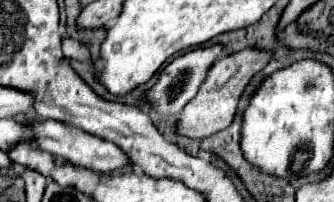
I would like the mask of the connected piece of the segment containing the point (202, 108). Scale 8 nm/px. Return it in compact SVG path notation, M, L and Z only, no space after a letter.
M246 47L246 49L236 51L232 55L220 57L210 67L210 75L202 83L202 89L198 91L198 95L178 115L178 133L186 135L186 137L192 137L192 139L204 139L204 137L210 137L210 135L218 133L220 129L228 127L234 119L238 97L242 95L248 81L258 71L264 69L264 65L270 61L270 57L272 57L272 51L258 49L258 47Z

